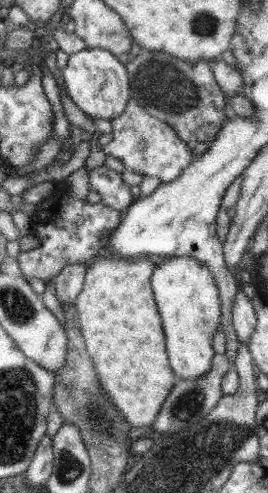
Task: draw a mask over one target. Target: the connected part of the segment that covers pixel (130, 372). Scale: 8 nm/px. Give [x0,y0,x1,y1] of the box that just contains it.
[74,256,178,427]

